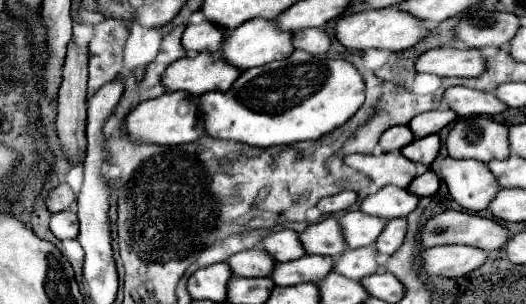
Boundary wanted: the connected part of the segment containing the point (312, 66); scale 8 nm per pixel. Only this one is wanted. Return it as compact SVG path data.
M295 50L289 58L241 72L239 80L227 92L205 92L201 96L201 112L209 136L269 148L269 146L287 146L303 140L317 140L333 132L341 124L345 124L361 108L363 102L365 102L365 84L359 70L351 62L343 58L333 60L309 56L309 52Z

